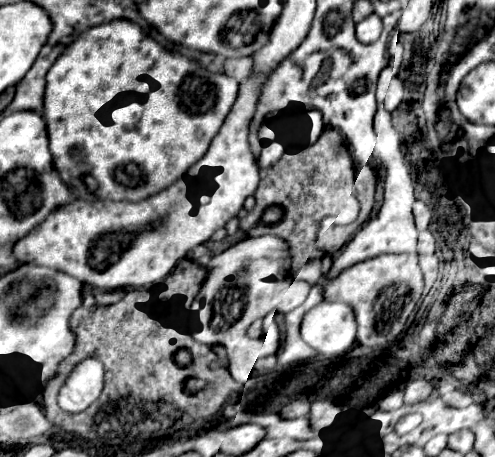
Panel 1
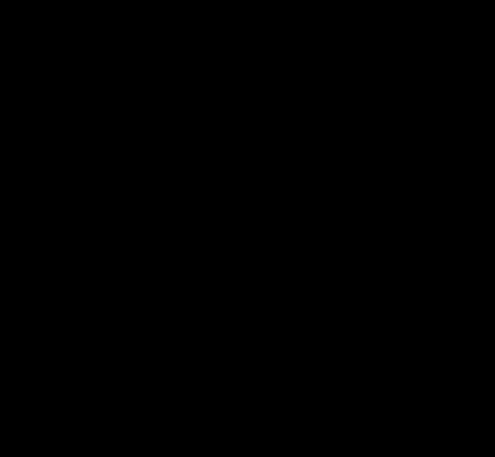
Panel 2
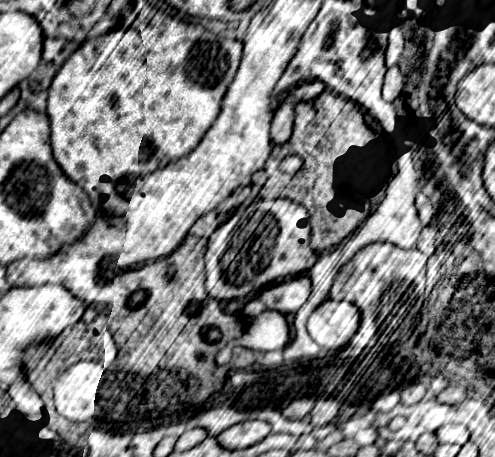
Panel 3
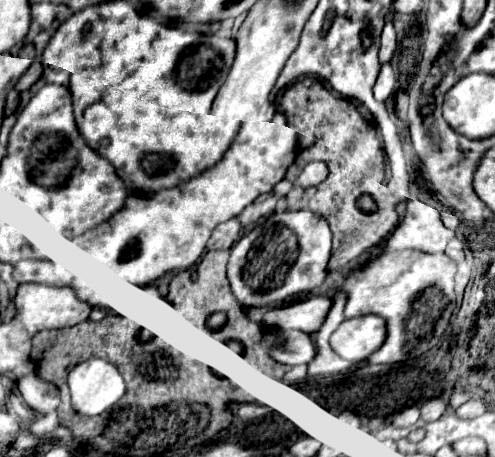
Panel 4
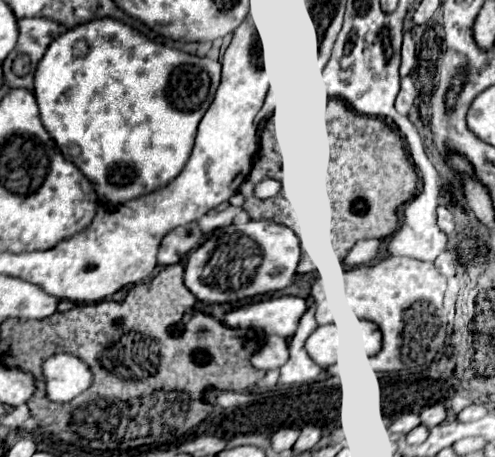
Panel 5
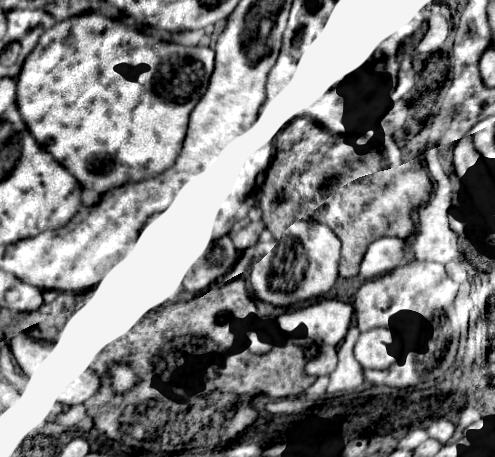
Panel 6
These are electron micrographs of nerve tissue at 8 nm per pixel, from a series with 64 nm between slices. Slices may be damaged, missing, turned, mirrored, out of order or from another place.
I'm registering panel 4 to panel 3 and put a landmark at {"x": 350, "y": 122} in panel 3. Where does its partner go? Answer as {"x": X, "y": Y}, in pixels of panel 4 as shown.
{"x": 343, "y": 120}

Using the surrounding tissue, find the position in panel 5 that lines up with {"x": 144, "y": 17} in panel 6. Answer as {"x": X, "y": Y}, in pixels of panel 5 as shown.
{"x": 157, "y": 26}

